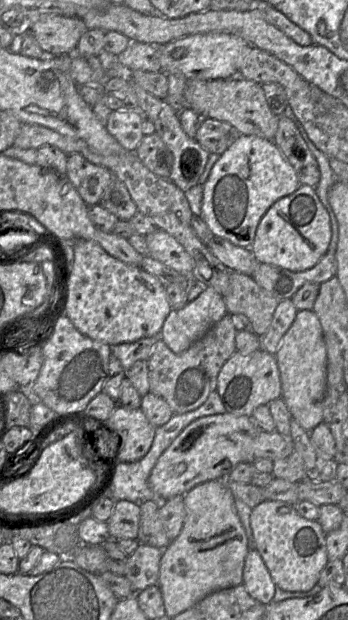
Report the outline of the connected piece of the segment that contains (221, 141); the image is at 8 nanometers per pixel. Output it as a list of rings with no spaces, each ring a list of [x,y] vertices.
[[[203,118],[195,140],[210,154],[222,154],[241,134],[229,123]]]

